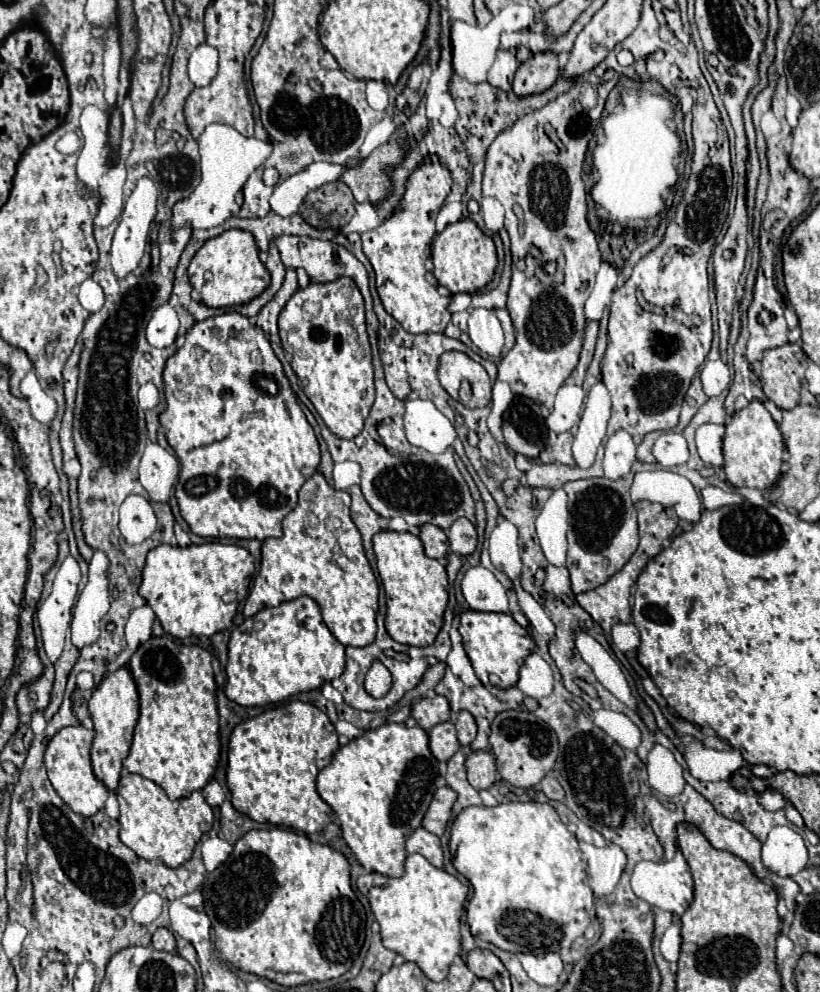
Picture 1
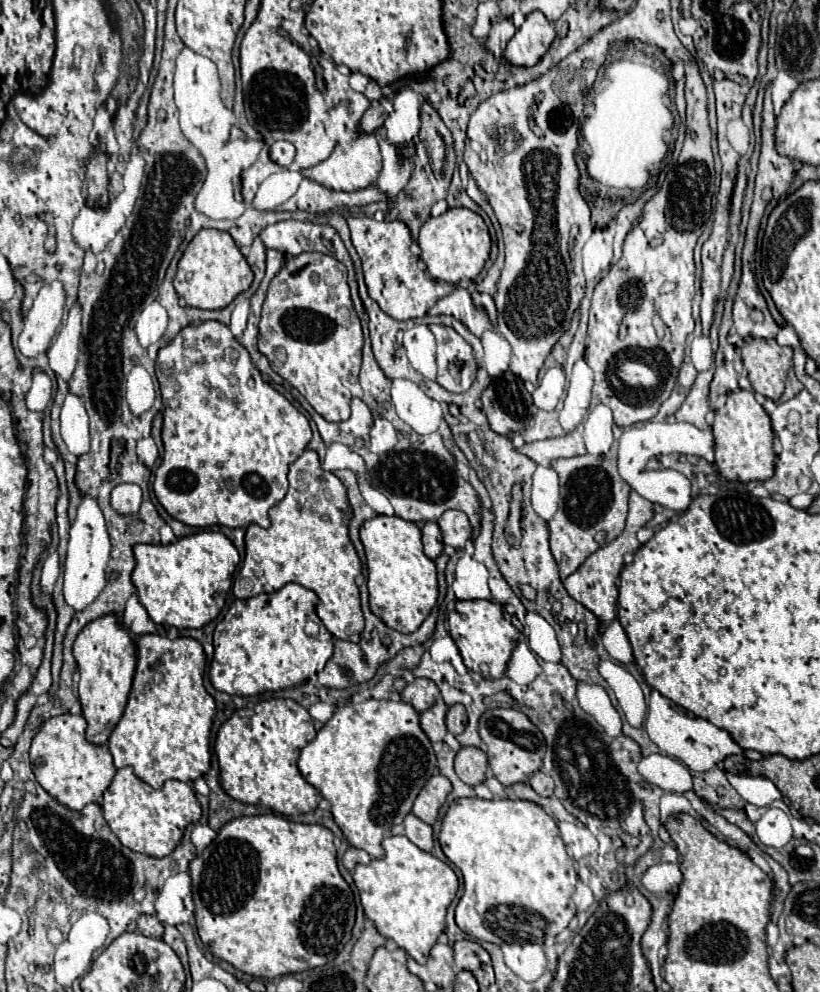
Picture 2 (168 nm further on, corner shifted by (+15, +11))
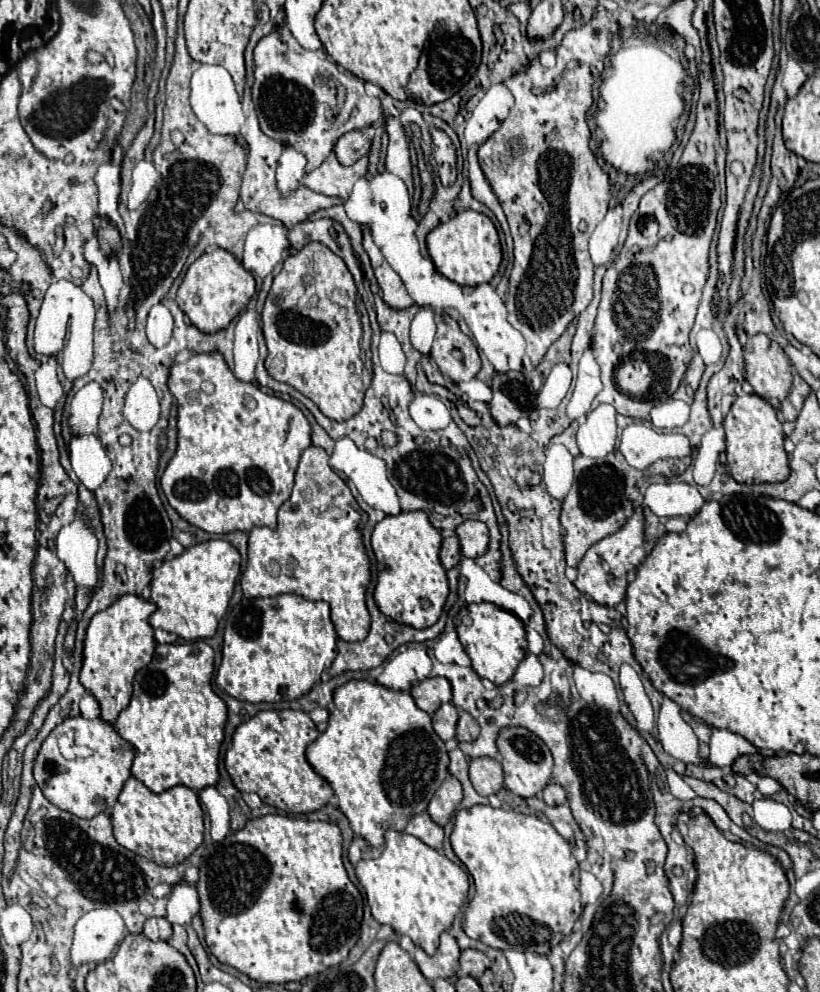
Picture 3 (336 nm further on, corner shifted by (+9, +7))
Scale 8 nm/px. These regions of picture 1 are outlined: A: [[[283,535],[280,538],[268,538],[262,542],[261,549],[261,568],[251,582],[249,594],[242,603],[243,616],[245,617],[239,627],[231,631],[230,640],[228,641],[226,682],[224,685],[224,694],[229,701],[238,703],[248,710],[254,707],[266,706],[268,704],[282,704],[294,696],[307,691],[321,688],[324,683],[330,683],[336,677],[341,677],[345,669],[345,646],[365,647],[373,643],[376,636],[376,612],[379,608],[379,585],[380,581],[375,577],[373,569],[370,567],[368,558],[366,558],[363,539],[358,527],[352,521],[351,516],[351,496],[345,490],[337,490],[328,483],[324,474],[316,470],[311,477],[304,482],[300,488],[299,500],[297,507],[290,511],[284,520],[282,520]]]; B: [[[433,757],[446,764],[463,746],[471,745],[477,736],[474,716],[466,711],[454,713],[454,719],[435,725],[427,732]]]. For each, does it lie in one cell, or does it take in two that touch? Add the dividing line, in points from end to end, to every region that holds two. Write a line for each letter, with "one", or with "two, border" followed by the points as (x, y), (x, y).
A: two, border (245, 618), (265, 606), (275, 606), (307, 595), (318, 605), (328, 630), (344, 646)
B: two, border (453, 719), (456, 738), (461, 747)

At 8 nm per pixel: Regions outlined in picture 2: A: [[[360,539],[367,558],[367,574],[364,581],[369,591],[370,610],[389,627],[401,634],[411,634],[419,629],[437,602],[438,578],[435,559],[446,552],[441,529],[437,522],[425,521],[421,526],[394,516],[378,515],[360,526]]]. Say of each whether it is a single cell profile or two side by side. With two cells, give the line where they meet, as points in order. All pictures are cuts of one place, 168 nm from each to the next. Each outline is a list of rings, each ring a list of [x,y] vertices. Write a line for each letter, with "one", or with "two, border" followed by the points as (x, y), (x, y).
A: two, border (420, 526), (422, 551), (434, 560)

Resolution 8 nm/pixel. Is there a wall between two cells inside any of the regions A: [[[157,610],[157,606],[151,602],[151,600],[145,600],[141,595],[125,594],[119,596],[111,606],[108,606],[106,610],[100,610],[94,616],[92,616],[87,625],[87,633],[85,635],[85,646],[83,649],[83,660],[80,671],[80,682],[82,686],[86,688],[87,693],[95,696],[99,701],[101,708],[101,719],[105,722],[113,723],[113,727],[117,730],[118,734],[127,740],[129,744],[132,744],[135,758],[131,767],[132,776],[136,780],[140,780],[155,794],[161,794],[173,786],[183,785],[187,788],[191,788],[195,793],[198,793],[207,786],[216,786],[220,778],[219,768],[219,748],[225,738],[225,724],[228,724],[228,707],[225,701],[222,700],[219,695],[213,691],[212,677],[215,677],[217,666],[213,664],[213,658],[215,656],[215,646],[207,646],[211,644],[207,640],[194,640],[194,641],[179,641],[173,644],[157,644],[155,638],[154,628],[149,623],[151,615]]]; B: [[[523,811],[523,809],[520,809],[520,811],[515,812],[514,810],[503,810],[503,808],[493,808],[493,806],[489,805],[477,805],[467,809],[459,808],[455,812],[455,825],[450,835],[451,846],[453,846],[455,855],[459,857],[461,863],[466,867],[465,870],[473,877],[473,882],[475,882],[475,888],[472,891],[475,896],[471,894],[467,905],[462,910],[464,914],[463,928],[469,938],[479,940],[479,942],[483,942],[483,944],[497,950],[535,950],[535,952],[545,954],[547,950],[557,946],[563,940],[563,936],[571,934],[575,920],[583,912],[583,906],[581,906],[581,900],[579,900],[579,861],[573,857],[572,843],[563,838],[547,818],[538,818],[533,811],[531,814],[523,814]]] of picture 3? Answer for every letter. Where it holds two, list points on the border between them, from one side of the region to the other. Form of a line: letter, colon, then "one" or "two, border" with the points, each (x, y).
A: two, border (157, 644), (151, 659), (134, 676), (132, 692), (128, 703), (118, 713), (114, 723)
B: one

